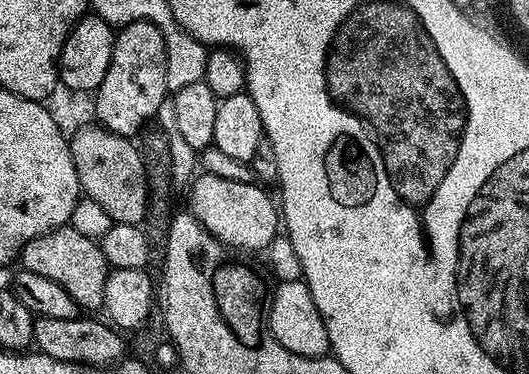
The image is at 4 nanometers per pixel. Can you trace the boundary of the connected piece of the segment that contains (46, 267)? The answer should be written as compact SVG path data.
M69 226L57 228L48 234L40 234L40 238L32 238L32 242L25 244L22 248L20 264L25 271L41 274L44 278L52 278L56 286L64 286L64 290L72 294L79 309L102 308L104 282L111 267L104 258L99 241L84 238L84 234L76 234L76 230Z

